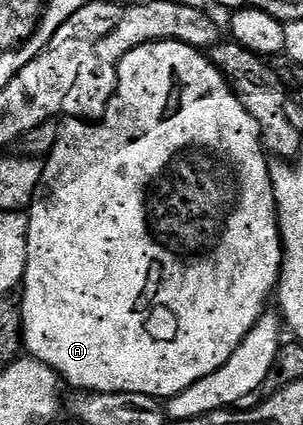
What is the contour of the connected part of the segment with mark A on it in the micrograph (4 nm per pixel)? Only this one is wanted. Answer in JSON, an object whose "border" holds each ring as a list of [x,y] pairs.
{"border":[[[146,42],[123,56],[116,85],[106,119],[99,126],[89,126],[86,122],[64,123],[45,159],[37,200],[28,207],[28,256],[20,287],[22,345],[29,357],[50,366],[65,385],[67,382],[75,386],[75,391],[143,394],[169,400],[220,369],[267,313],[266,301],[275,297],[284,255],[282,233],[278,231],[278,205],[270,179],[271,163],[266,162],[262,129],[203,51],[179,42]]]}

